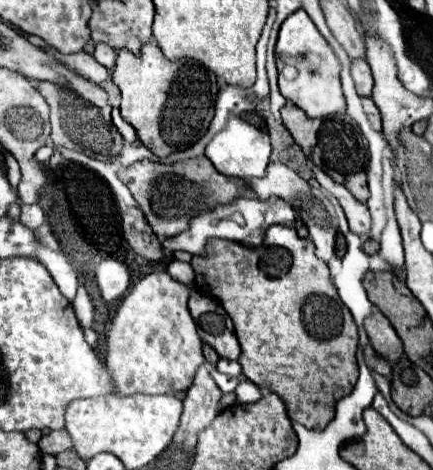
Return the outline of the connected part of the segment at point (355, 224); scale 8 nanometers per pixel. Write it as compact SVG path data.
M315 168L315 178L325 190L329 190L339 200L339 204L347 216L351 232L357 236L371 236L371 214L369 214L367 206L363 202L359 202L345 186L333 182L323 170Z

